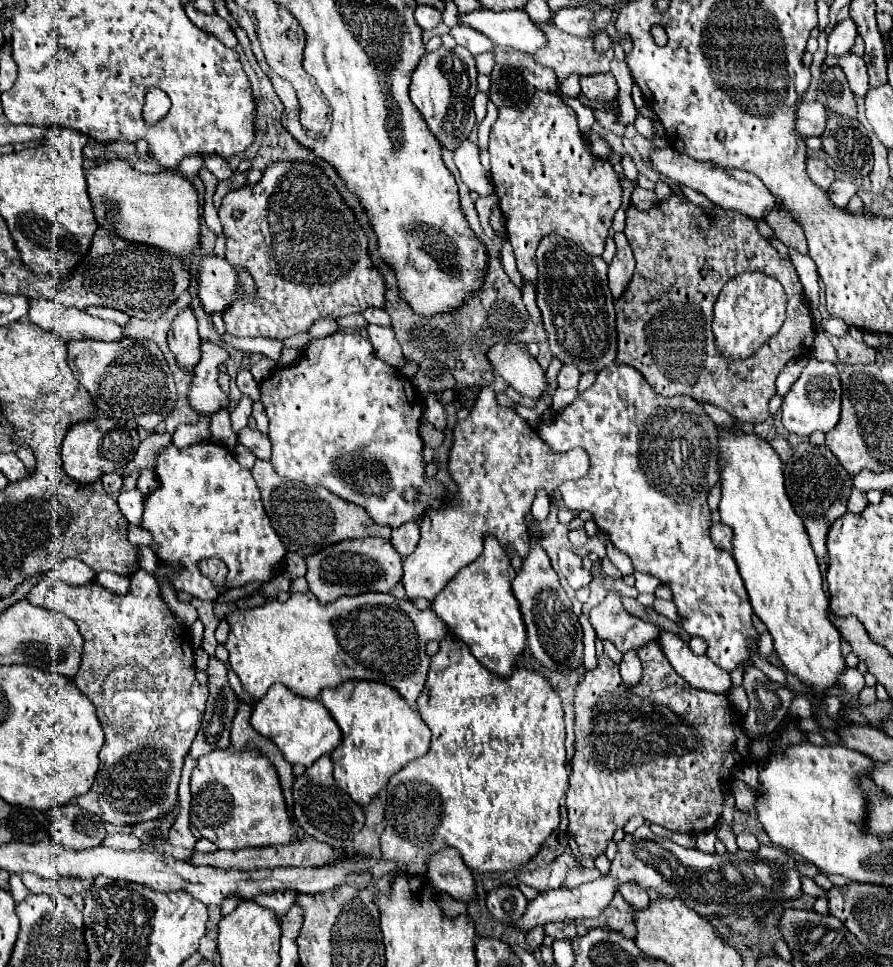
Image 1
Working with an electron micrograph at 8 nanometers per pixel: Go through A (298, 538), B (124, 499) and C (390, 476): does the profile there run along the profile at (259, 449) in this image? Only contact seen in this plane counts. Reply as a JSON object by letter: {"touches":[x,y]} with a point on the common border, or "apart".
{"A":{"touches":[262,459]},"B":"apart","C":{"touches":[271,446]}}

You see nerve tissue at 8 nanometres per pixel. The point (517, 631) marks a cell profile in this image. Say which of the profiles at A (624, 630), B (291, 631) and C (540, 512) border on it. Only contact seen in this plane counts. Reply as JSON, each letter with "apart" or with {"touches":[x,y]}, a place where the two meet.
{"A":"apart","B":{"touches":[440,619]},"C":"apart"}

